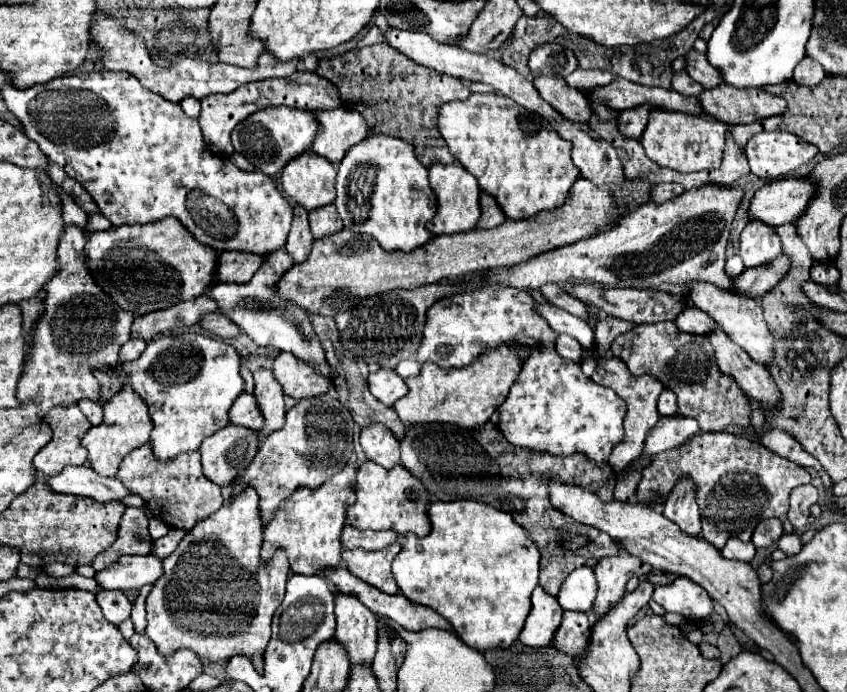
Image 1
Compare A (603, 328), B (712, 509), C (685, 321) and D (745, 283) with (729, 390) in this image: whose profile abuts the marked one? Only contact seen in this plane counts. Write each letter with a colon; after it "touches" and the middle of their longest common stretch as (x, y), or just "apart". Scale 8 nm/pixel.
A: touches (619, 336)
B: touches (711, 430)
C: touches (693, 333)
D: apart

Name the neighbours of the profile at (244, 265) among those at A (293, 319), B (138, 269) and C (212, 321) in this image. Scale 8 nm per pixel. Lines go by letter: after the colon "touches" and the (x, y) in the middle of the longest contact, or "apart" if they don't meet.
A: touches (246, 281)
B: touches (217, 267)
C: apart

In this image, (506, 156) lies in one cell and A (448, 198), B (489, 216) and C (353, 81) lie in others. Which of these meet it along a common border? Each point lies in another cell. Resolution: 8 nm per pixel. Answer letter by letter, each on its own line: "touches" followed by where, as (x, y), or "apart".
A: touches (471, 173)
B: touches (497, 202)
C: touches (438, 128)

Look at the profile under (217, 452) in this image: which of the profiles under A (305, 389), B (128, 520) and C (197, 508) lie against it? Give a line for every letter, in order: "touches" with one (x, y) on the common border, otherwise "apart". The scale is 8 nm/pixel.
A: apart
B: apart
C: touches (205, 475)

